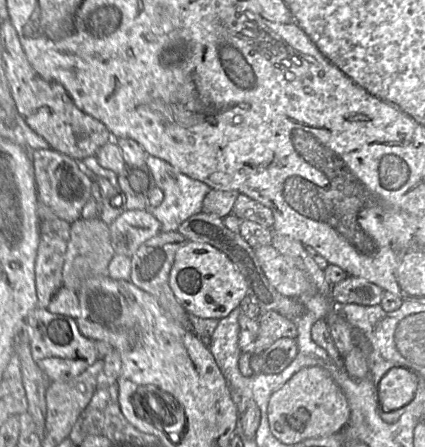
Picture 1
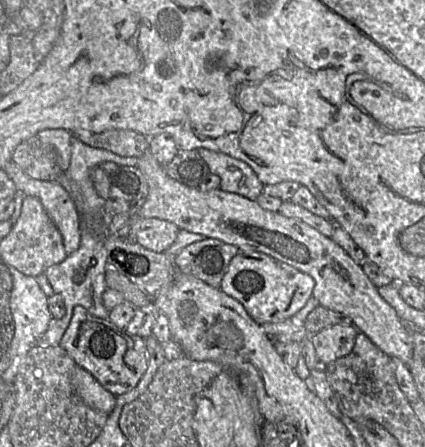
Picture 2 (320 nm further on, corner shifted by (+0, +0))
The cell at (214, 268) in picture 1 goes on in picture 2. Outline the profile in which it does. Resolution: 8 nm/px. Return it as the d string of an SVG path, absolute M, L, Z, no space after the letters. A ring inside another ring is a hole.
M240 251L231 260L220 290L238 300L259 325L284 322L312 298L314 279L296 268L260 252Z

